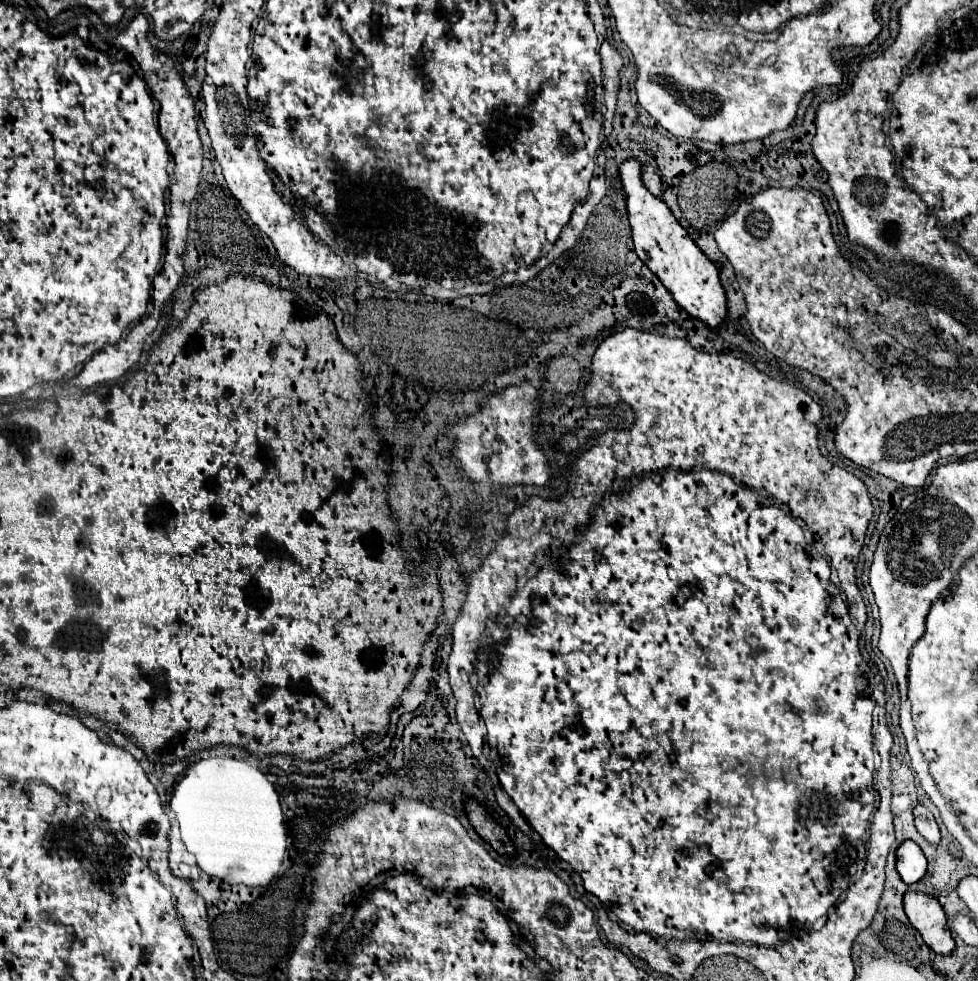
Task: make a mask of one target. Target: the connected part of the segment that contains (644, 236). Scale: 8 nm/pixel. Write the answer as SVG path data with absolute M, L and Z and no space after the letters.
M629 159L621 163L621 179L627 195L627 211L629 223L633 231L633 243L639 259L661 279L661 283L669 289L675 303L685 309L691 317L705 323L711 331L717 331L727 317L727 295L719 281L719 271L705 253L695 245L689 233L681 227L681 223L673 217L671 209L651 195L641 183L641 167L639 161Z

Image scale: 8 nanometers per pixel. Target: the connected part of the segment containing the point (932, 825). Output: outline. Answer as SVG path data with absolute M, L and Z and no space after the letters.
M917 805L913 813L915 813L915 827L917 827L917 831L925 837L927 843L937 845L941 841L941 831L937 827L937 821L935 821L933 813L927 807L923 807L923 805Z

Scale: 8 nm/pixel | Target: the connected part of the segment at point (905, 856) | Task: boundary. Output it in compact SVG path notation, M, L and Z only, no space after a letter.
M913 841L901 843L901 847L897 849L897 871L907 885L913 885L925 877L927 859L917 843Z

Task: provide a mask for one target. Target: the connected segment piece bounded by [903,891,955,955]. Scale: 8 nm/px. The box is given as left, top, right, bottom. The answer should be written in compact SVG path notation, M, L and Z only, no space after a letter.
M909 891L903 903L911 925L921 933L925 945L937 955L951 955L955 951L955 941L939 901L935 897Z

